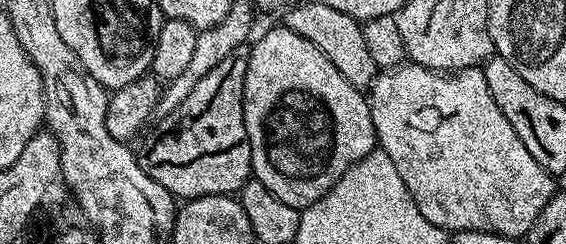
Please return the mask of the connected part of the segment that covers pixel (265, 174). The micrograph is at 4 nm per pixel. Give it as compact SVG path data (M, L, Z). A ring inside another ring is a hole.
M277 26L265 36L258 36L256 45L254 40L248 49L244 83L244 125L252 151L252 176L260 180L274 198L286 202L286 206L303 210L322 199L346 170L377 147L372 105L369 97L361 89L350 86L350 82L338 74L334 62L330 62L314 42L306 42L302 34Z

